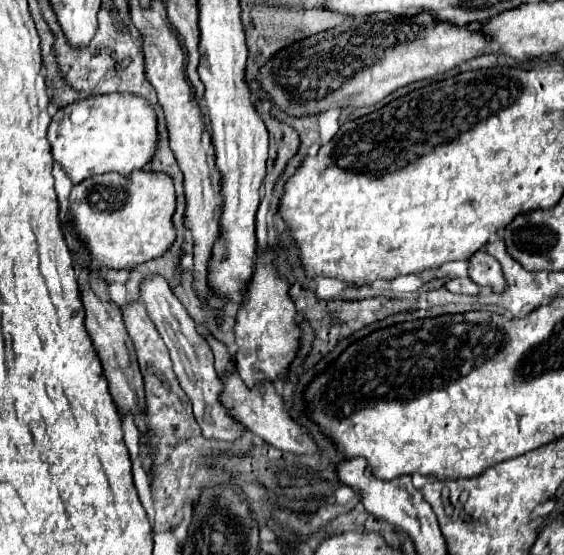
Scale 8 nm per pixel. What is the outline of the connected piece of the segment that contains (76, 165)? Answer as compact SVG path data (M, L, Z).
M117 92L81 100L81 106L87 108L81 122L71 120L75 104L69 104L57 112L47 132L53 158L63 166L73 184L103 172L131 174L133 170L141 170L155 156L159 142L157 118L153 106L145 98Z

